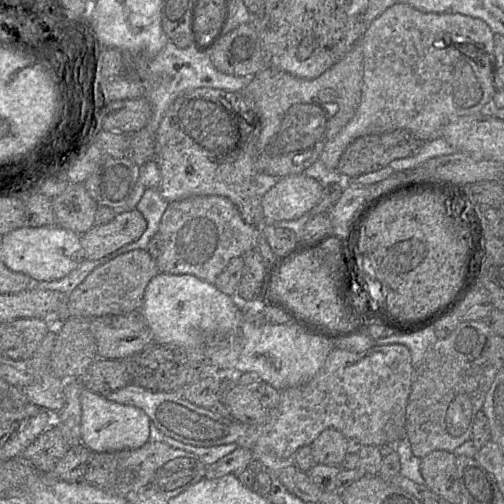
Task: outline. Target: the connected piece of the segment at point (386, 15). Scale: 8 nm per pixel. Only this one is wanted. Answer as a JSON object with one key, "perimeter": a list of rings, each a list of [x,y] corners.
{"perimeter":[[[397,2],[386,9],[381,15],[367,24],[366,31],[361,38],[363,48],[363,82],[358,108],[352,119],[325,145],[319,156],[319,161],[321,161],[326,168],[336,170],[342,153],[359,137],[404,129],[413,133],[418,139],[428,142],[442,137],[444,128],[452,121],[456,121],[463,116],[478,114],[485,104],[492,101],[497,90],[493,82],[493,37],[494,33],[490,27],[478,18],[458,13],[424,12],[401,2]]]}

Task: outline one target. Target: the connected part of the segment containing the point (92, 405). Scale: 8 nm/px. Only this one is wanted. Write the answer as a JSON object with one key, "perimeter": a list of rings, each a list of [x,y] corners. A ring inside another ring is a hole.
{"perimeter":[[[85,388],[80,395],[81,401],[81,443],[91,452],[118,452],[142,447],[150,440],[151,420],[138,407],[107,400],[104,396]]]}

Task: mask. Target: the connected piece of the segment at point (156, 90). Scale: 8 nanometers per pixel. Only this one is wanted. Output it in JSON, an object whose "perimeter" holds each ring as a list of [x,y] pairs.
{"perimeter":[[[170,41],[155,58],[149,60],[149,73],[152,74],[151,85],[147,86],[144,97],[152,108],[151,119],[146,127],[153,133],[157,132],[162,117],[171,103],[182,93],[197,88],[241,92],[252,79],[252,76],[232,76],[222,73],[212,63],[210,53],[199,51],[192,45],[181,49]]]}

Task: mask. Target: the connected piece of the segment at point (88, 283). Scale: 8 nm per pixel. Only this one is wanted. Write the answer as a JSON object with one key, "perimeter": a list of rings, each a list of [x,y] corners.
{"perimeter":[[[136,249],[120,254],[95,268],[68,295],[69,317],[93,318],[139,310],[147,284],[158,273],[156,260],[146,250]]]}

